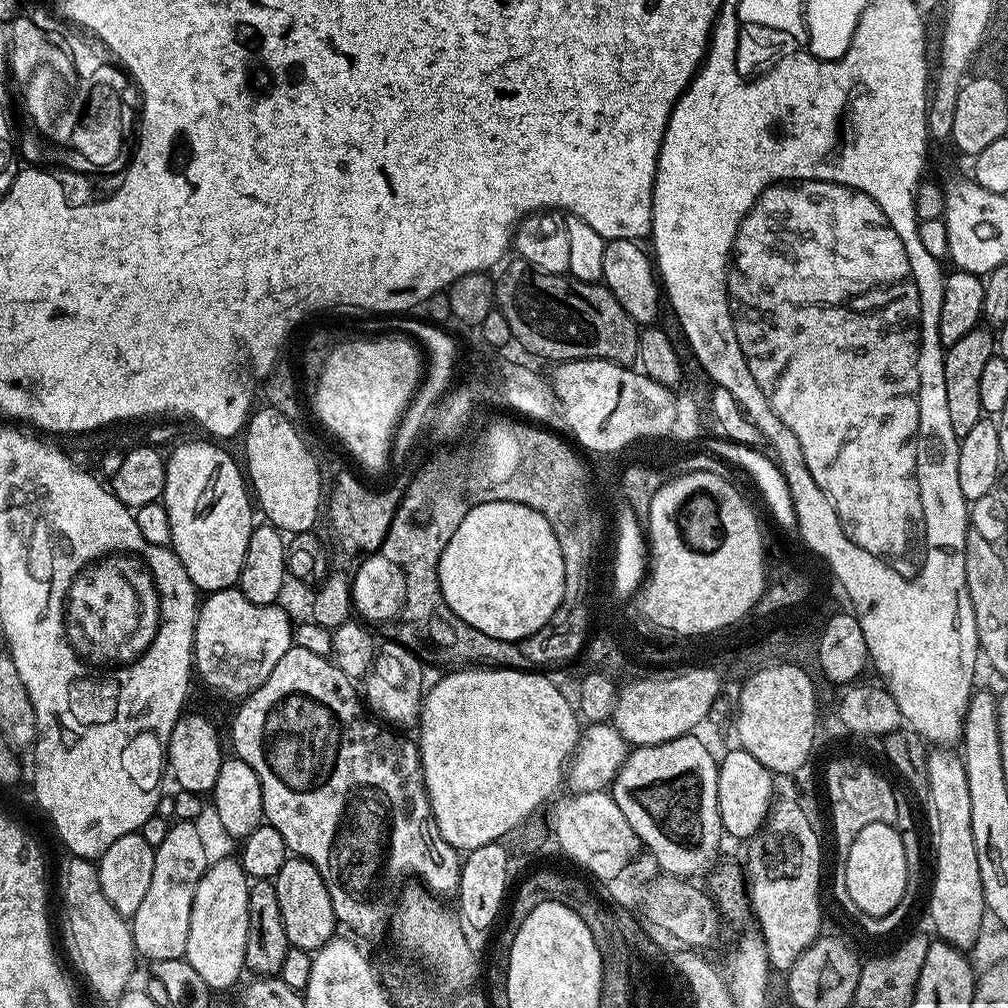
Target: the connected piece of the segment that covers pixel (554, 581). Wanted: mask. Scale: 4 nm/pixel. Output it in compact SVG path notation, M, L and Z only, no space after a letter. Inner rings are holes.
M486 500L469 507L462 522L458 522L458 530L454 530L454 538L450 538L446 550L442 550L438 578L446 606L450 606L462 622L474 626L474 630L482 630L482 634L490 634L490 638L499 640L519 642L542 630L542 626L561 611L566 600L562 546L558 546L550 522L538 510L509 500Z

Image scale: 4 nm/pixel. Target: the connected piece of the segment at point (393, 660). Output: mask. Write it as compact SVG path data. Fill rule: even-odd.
M385 639L383 643L377 647L376 657L372 660L371 669L366 677L368 685L362 688L363 695L370 708L372 703L371 711L381 721L389 725L401 724L404 728L415 729L420 719L420 706L426 695L426 683L424 684L426 665L406 646L395 644L390 639Z

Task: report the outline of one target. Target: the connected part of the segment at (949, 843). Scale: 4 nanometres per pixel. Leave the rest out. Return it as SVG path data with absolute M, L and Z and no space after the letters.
M952 750L928 753L930 797L937 827L930 832L936 847L936 877L932 880L932 897L928 912L932 915L935 935L961 950L971 950L980 932L986 928L982 874L978 874L978 850L974 850L974 830L970 830L970 786L966 786L963 759Z

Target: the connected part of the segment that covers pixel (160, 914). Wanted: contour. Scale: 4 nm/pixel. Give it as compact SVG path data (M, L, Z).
M181 820L169 827L166 838L156 847L154 874L150 874L150 890L130 918L137 953L148 962L183 960L190 938L191 906L199 880L210 863L193 821Z

